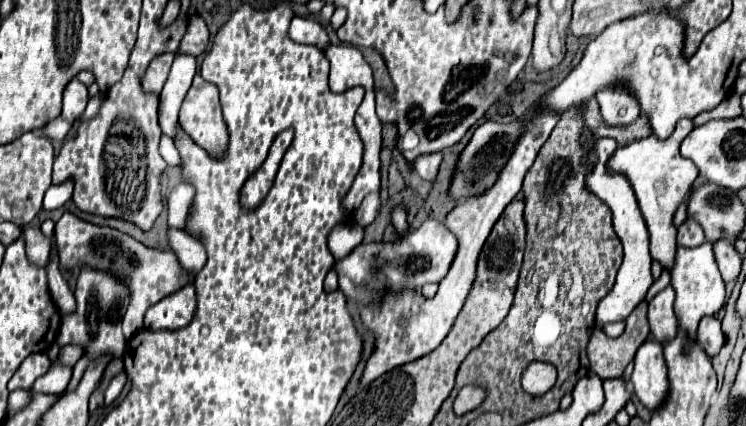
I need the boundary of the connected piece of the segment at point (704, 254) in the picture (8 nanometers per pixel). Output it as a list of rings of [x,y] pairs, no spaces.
[[[704,242],[696,248],[678,248],[676,264],[672,268],[672,288],[676,292],[676,316],[678,316],[678,330],[684,332],[690,340],[696,340],[698,322],[704,316],[716,316],[724,306],[724,282],[718,272],[712,242]]]

